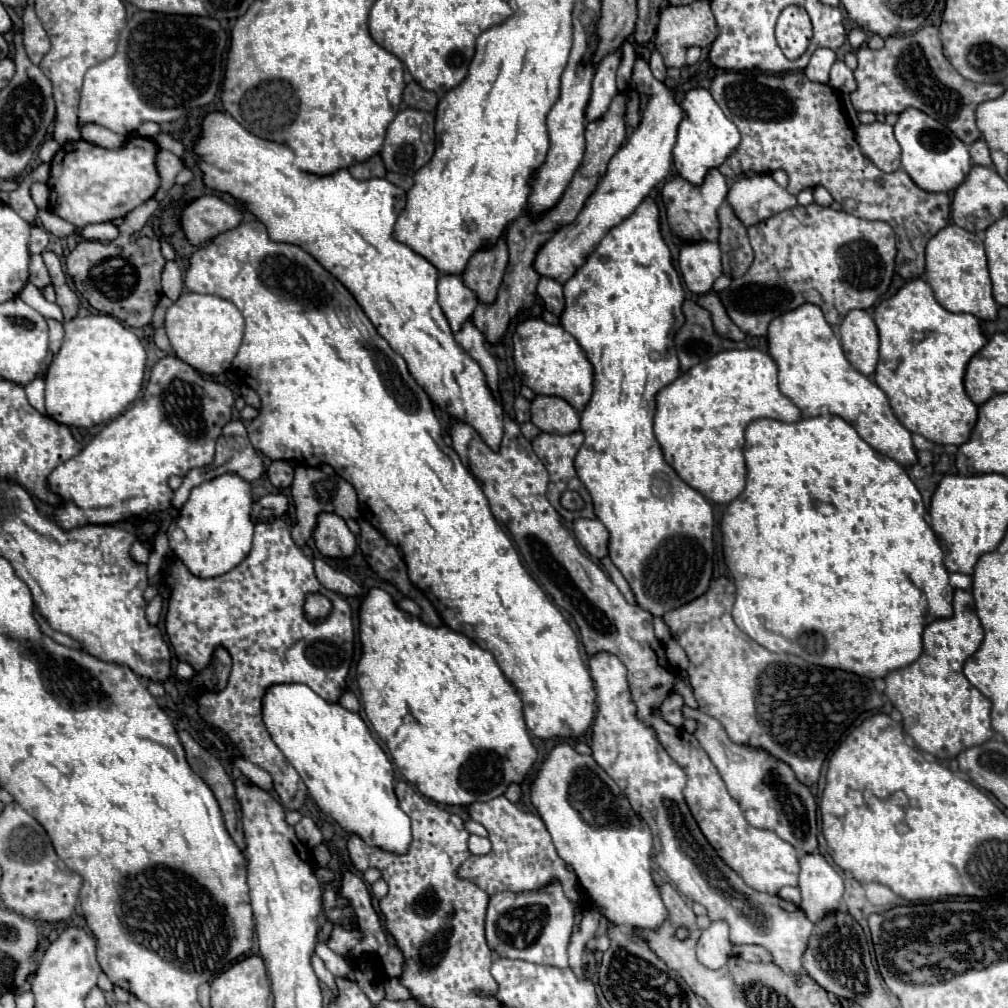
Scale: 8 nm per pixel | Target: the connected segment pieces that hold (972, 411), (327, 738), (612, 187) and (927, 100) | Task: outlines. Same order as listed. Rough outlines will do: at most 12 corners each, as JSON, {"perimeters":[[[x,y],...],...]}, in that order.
{"perimeters":[[[922,278],[874,308],[874,380],[896,418],[964,444],[978,406],[966,364],[978,318]],[[272,686],[272,740],[324,814],[408,852],[394,766],[360,714]],[[636,56],[650,92],[640,126],[612,156],[578,218],[538,252],[542,276],[566,282],[602,236],[672,168],[684,116]],[[936,26],[856,50],[856,112],[914,106],[966,146],[1002,84],[960,76]]]}

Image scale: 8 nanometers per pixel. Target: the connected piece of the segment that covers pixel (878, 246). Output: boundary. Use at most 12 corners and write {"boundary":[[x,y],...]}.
{"boundary":[[818,204],[748,228],[754,262],[718,296],[766,336],[804,302],[870,308],[896,238]]}

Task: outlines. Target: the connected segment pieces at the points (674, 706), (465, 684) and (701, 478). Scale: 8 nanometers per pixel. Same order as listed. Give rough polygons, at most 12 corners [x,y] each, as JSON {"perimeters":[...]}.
{"perimeters":[[[672,694],[662,702],[660,716],[680,728],[684,722],[682,696]],[[360,604],[364,712],[438,804],[534,766],[490,652]],[[724,350],[656,396],[664,460],[716,504],[744,430],[798,422],[762,350]]]}

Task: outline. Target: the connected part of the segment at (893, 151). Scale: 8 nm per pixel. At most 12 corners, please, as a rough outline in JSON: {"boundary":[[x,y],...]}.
{"boundary":[[860,124],[856,142],[882,172],[900,168],[892,126]]}

